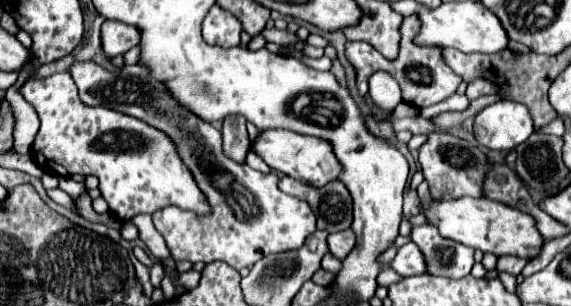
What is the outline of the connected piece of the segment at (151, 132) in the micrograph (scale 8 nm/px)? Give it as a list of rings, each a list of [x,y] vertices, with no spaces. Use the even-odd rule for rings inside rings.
[[[69,73],[27,81],[21,87],[21,95],[33,105],[41,119],[41,127],[31,149],[37,165],[47,173],[63,177],[95,175],[99,179],[99,191],[113,217],[129,221],[137,213],[153,213],[169,205],[195,211],[197,215],[209,215],[209,201],[197,187],[189,167],[185,167],[179,157],[177,145],[163,131],[113,109],[81,103],[77,85]]]

